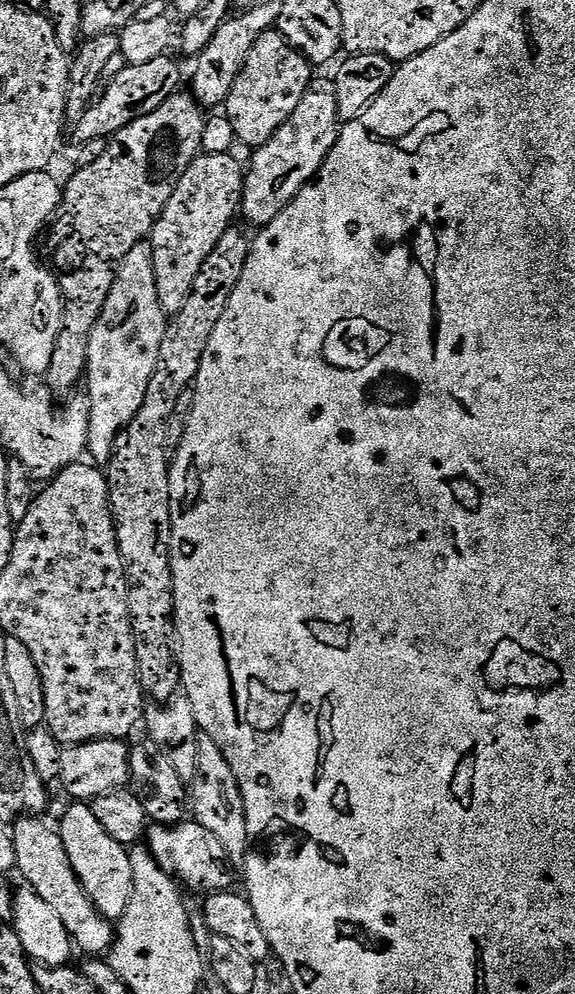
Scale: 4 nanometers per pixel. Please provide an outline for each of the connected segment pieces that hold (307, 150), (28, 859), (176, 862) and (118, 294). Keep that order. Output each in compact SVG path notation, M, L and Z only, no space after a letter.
M313 78L294 114L290 114L290 118L278 126L274 138L251 153L252 165L247 165L244 173L244 193L239 211L253 224L253 229L259 230L274 222L285 206L316 178L325 158L336 144L341 127L335 83L331 79Z
M29 814L15 821L10 829L16 855L15 871L20 872L24 879L21 881L62 917L66 930L72 935L73 945L79 951L81 948L92 956L103 957L114 939L113 921L101 916L90 902L78 874L74 874L74 866L70 866L70 854L66 854L66 846L59 831L53 825L51 828L44 818L36 814Z
M185 818L179 824L149 823L146 847L168 876L179 881L187 891L189 888L192 892L200 892L201 897L210 896L213 892L227 892L235 885L232 884L235 880L237 883L238 872L230 866L226 846L222 846L222 841L194 818Z
M141 242L134 246L134 250L130 250L130 254L126 254L126 258L122 258L120 264L116 265L116 277L114 278L114 286L110 290L110 298L106 298L106 306L102 306L102 314L98 318L98 326L94 326L94 334L90 334L88 371L86 373L86 388L88 384L88 393L86 393L86 399L88 401L88 447L86 452L97 465L107 465L109 458L112 457L114 442L118 438L118 434L130 422L130 418L134 418L134 414L138 414L138 410L142 406L142 398L146 398L146 386L150 386L150 378L154 374L154 366L158 366L158 349L162 346L162 338L166 334L167 329L168 320L162 310L162 306L158 302L158 286L154 282L152 245L148 242Z

